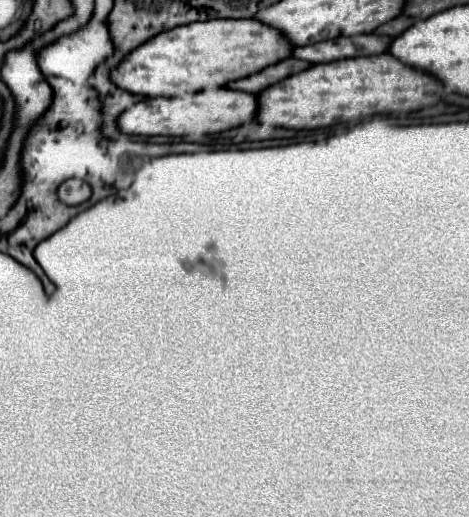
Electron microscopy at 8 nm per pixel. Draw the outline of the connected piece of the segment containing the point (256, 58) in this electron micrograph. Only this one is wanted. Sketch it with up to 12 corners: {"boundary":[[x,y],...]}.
{"boundary":[[256,19],[156,35],[112,81],[138,95],[224,87],[292,57]]}

